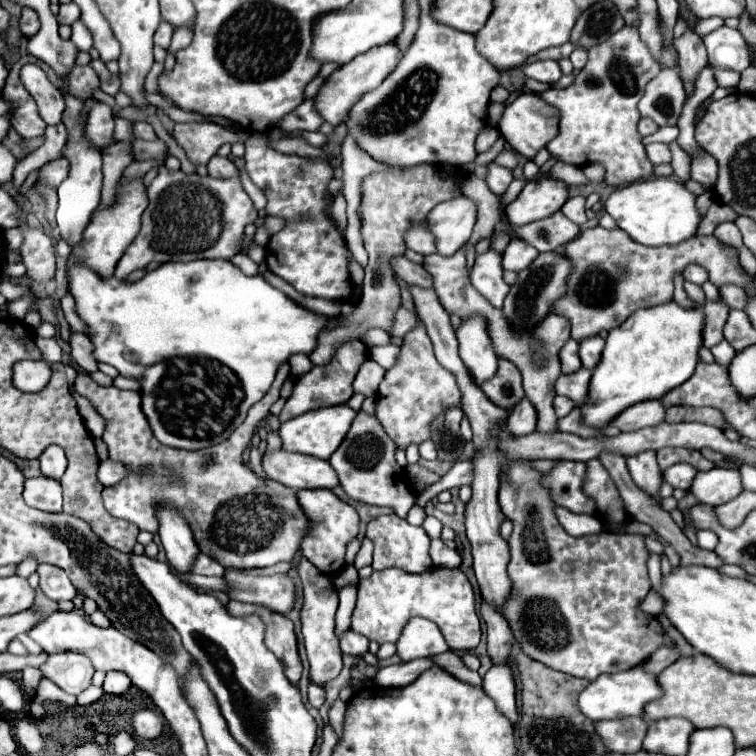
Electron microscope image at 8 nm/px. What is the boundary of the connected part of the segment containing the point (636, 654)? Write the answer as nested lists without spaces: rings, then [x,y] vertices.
[[[524,460],[510,462],[508,474],[500,478],[498,502],[504,516],[514,524],[514,532],[508,540],[512,554],[508,574],[514,582],[514,588],[510,600],[506,602],[504,618],[516,636],[516,644],[530,658],[540,660],[558,672],[586,680],[594,680],[606,672],[614,674],[630,670],[654,654],[660,646],[674,646],[662,632],[658,620],[652,624],[654,618],[638,610],[638,604],[650,590],[650,578],[646,570],[648,550],[644,536],[624,532],[600,532],[582,538],[570,536],[556,520],[552,512],[554,502],[538,484],[540,478],[542,472],[532,470]]]

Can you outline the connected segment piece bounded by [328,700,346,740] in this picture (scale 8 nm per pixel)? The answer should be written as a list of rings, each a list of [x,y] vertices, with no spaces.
[[[336,700],[328,712],[330,716],[330,726],[336,730],[336,734],[340,736],[342,740],[342,720],[344,720],[344,710],[346,710],[346,704],[342,700]]]

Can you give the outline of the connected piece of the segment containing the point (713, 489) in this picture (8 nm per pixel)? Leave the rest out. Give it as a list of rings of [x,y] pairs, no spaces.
[[[712,468],[708,472],[698,472],[690,490],[700,502],[720,506],[734,500],[744,488],[738,468]]]

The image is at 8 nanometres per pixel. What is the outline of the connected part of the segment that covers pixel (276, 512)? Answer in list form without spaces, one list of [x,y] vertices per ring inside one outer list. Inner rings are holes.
[[[282,364],[272,388],[258,404],[250,408],[248,418],[228,440],[194,452],[162,446],[154,438],[140,408],[140,392],[120,390],[116,386],[100,386],[90,378],[90,374],[76,374],[74,390],[88,398],[94,410],[106,420],[102,440],[108,446],[110,460],[122,462],[128,470],[124,482],[104,488],[102,498],[106,510],[114,518],[128,520],[140,530],[154,534],[156,518],[152,510],[158,502],[170,502],[178,506],[178,510],[190,522],[200,552],[218,560],[226,570],[290,562],[298,552],[308,528],[308,520],[298,506],[296,494],[284,484],[258,478],[244,466],[242,459],[255,433],[254,429],[268,416],[270,406],[280,398],[280,388],[288,374],[290,366]],[[142,468],[146,468],[146,472],[142,472]]]

